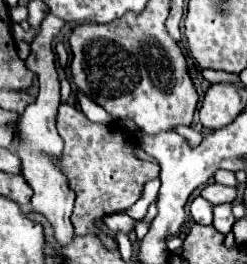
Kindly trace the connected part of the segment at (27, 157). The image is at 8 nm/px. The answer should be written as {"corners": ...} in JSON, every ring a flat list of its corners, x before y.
{"corners":[[47,16,41,22,39,34,35,38,35,42,31,44,31,56,25,60,27,66,37,74,39,78,39,94,37,100,33,104,29,104,25,108,25,112,19,118,19,132,21,132,21,140,17,144,17,154,23,162,23,176,27,180,27,184,33,188,33,198,29,202,29,206,35,212,41,212,53,226,55,230,55,238,61,244,69,244,73,238,73,226,71,226,71,210,73,210,73,202,75,202,75,194,61,170,61,152,63,152,63,140,57,134,55,128,55,118,57,118,57,108,61,104,61,96,59,96,59,78,57,78,57,70,55,70,55,54,51,50,51,40,53,36,63,28,65,22,61,22,61,18,57,16]]}

